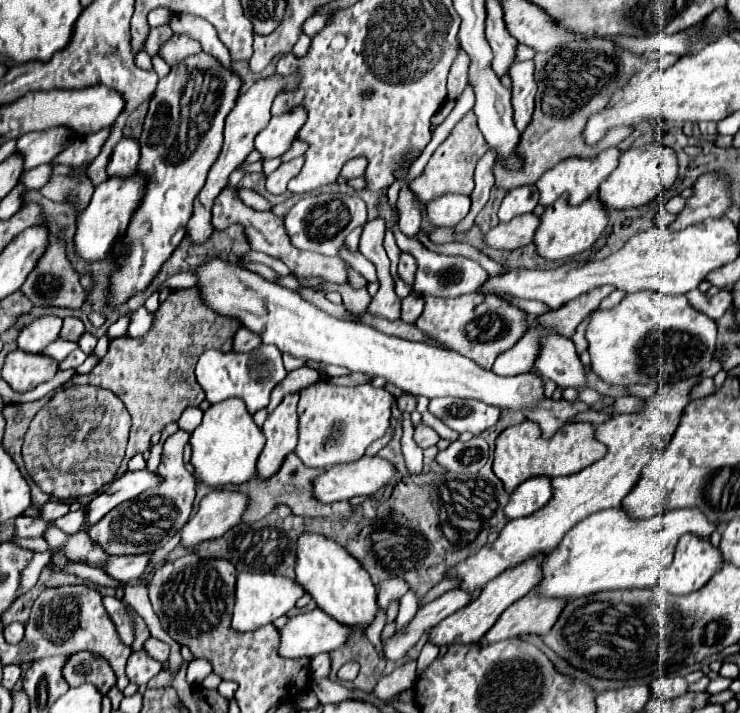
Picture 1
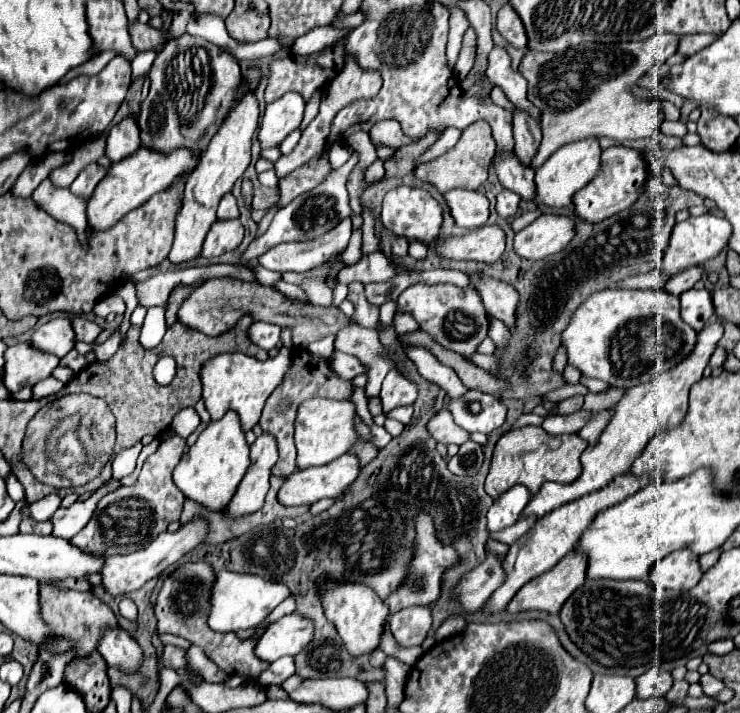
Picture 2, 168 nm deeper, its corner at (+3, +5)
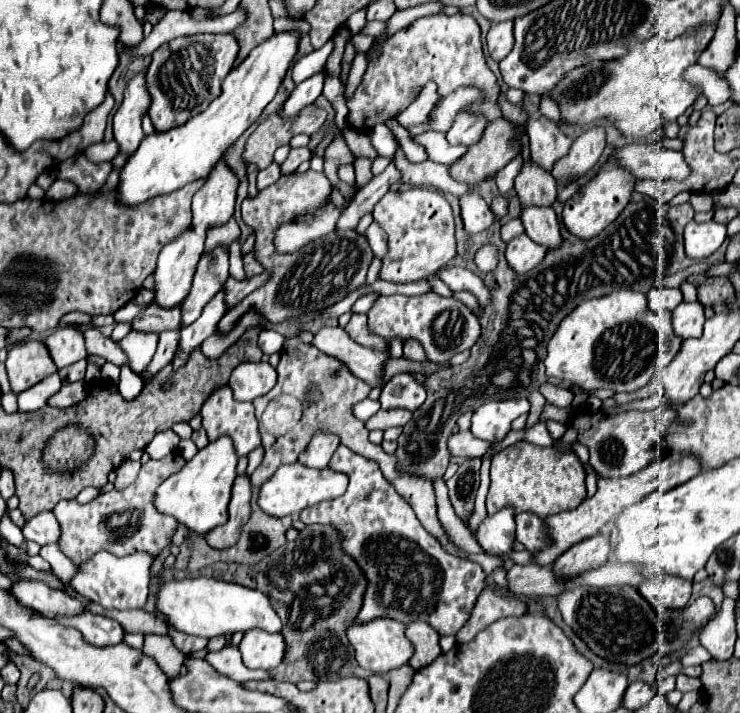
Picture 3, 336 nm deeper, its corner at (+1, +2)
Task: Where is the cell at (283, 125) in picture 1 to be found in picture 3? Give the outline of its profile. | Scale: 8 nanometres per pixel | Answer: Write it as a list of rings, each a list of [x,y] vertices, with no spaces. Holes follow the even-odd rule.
[[[315,74],[315,76],[307,78],[305,82],[297,84],[285,102],[281,116],[285,116],[285,118],[295,116],[295,114],[299,114],[301,108],[313,104],[317,100],[317,96],[323,92],[323,82],[325,82],[325,74]]]

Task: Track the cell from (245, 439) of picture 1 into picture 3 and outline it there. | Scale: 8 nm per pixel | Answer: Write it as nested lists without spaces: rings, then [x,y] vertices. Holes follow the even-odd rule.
[[[221,436],[191,458],[181,472],[169,476],[153,494],[153,506],[165,516],[173,516],[189,532],[207,534],[209,530],[225,524],[227,504],[231,496],[231,486],[235,480],[237,454],[233,452],[233,442],[229,436]]]

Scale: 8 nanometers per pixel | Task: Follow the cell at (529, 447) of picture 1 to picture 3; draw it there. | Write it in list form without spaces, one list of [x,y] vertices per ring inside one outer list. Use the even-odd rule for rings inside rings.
[[[517,442],[495,454],[491,460],[491,486],[485,502],[489,516],[511,506],[515,514],[533,512],[543,518],[563,510],[573,510],[583,502],[583,498],[585,470],[573,452],[565,454],[555,448],[539,448],[527,442]]]

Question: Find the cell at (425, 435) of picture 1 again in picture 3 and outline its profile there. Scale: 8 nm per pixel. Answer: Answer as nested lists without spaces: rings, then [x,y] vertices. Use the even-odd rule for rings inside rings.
[[[455,432],[455,436],[449,438],[449,450],[461,458],[483,458],[489,450],[489,442],[477,440],[471,432]]]

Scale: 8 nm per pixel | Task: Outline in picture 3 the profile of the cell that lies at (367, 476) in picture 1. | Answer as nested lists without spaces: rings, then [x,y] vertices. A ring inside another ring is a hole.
[[[289,464],[289,466],[281,466],[261,488],[259,488],[259,496],[257,496],[257,504],[259,508],[269,514],[269,516],[297,516],[297,512],[301,512],[303,508],[315,506],[321,500],[329,500],[329,498],[337,498],[341,494],[345,494],[347,490],[347,476],[341,472],[333,472],[329,468],[325,470],[311,470],[305,468],[301,464]]]

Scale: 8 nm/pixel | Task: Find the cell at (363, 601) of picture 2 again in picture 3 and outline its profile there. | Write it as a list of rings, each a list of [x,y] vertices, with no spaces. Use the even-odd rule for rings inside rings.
[[[373,620],[369,624],[351,624],[349,626],[349,642],[355,648],[355,656],[361,668],[371,670],[375,674],[387,674],[395,668],[409,664],[413,656],[413,644],[405,636],[405,624],[397,620]]]

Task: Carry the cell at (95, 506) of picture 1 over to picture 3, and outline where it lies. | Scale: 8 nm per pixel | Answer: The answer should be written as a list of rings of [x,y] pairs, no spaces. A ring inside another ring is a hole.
[[[39,512],[31,520],[27,520],[21,530],[23,530],[25,540],[37,542],[41,546],[57,542],[59,540],[59,534],[61,534],[59,532],[59,524],[57,524],[57,518],[51,512]]]

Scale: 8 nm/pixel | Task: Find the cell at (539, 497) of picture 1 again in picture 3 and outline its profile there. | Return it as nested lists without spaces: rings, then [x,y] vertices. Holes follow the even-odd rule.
[[[513,508],[499,510],[493,516],[487,516],[475,536],[477,544],[483,548],[489,556],[503,556],[511,550],[515,542],[515,514]]]

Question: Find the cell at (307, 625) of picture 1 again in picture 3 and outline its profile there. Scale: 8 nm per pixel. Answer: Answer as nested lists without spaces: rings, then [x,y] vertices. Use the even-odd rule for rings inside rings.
[[[251,628],[243,634],[239,650],[243,654],[243,664],[247,668],[273,670],[283,660],[285,642],[281,634],[269,634],[261,628]]]

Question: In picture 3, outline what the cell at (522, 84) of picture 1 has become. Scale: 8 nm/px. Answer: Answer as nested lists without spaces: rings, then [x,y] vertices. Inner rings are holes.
[[[533,162],[525,164],[515,178],[515,192],[521,208],[551,206],[557,198],[557,182],[549,172],[541,172]]]

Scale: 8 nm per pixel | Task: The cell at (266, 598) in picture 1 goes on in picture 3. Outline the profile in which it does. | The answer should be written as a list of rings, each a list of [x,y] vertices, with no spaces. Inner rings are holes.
[[[217,578],[165,580],[155,592],[155,606],[157,612],[165,614],[167,624],[171,624],[175,630],[201,638],[245,632],[249,628],[263,628],[265,632],[281,632],[283,628],[265,594]]]

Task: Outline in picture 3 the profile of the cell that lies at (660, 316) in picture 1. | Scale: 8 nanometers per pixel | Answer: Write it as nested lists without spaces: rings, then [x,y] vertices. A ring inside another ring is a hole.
[[[611,292],[581,302],[561,320],[547,344],[545,368],[547,376],[579,384],[585,390],[609,388],[615,392],[633,392],[643,388],[655,376],[655,370],[665,368],[679,348],[681,340],[673,336],[669,312],[649,312],[647,298],[641,292]]]

